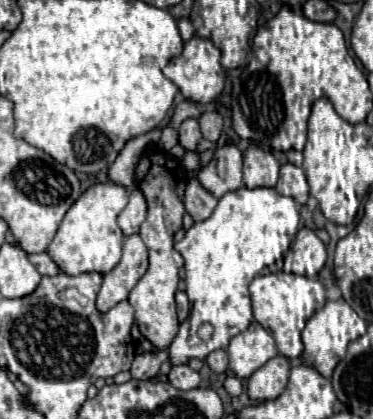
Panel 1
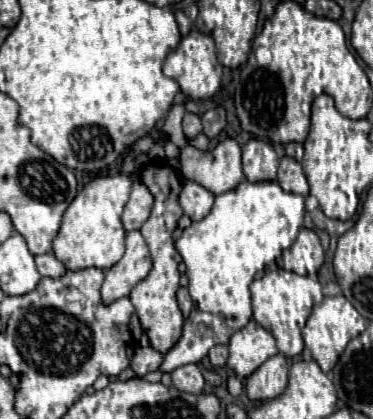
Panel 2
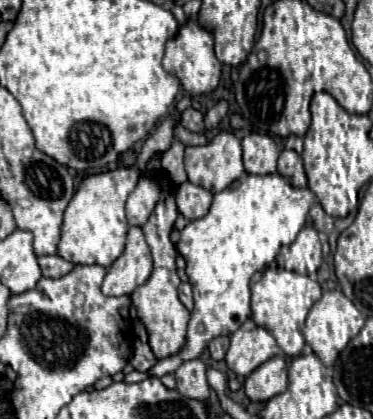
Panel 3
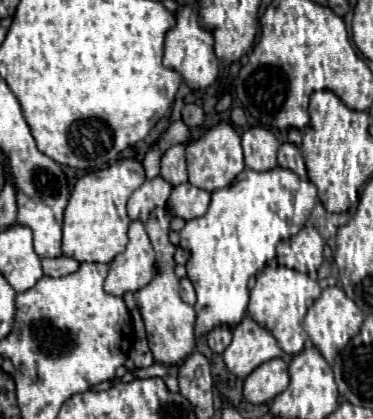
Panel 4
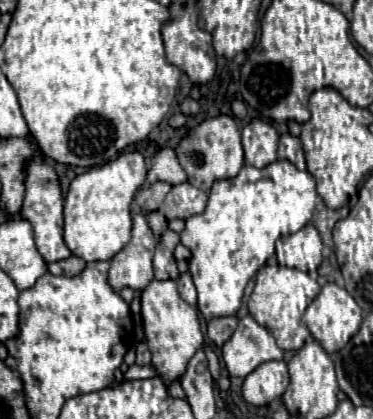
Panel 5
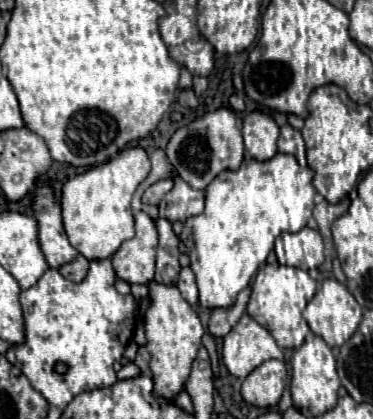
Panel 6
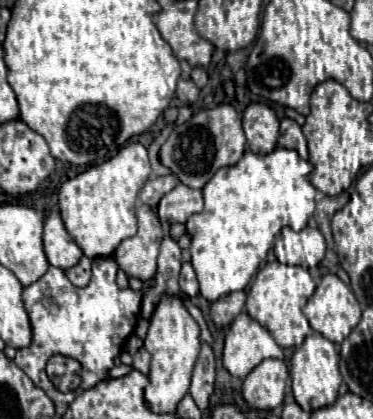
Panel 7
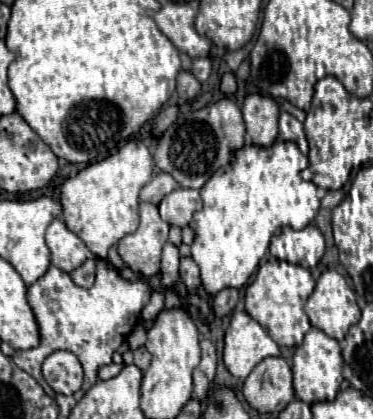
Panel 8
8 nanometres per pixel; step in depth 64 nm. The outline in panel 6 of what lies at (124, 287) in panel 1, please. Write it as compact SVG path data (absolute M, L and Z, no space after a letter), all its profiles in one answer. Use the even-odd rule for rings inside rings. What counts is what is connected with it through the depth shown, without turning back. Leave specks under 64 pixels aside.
M142 210L134 212L136 236L126 240L112 256L116 276L128 284L150 284L154 280L154 260L158 246L156 222Z

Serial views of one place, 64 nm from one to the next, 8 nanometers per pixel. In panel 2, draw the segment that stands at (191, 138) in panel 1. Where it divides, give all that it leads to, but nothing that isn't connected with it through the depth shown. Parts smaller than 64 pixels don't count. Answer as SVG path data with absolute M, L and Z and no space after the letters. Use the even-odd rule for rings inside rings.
M186 112L184 114L184 120L182 120L182 128L184 128L184 136L186 138L194 138L196 134L200 134L202 132L200 116L198 114L192 114L192 112Z

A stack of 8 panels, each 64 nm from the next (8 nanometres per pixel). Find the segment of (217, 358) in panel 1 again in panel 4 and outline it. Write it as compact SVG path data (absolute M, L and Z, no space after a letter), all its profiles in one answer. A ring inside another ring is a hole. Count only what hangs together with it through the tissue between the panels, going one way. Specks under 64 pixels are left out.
M216 326L208 332L208 346L212 348L212 352L222 354L224 348L230 344L232 340L232 328L230 326Z

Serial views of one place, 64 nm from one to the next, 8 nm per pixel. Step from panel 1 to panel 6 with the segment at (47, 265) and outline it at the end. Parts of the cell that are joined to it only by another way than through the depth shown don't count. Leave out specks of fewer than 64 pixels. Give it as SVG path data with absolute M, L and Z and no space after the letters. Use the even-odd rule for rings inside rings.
M78 256L74 262L64 264L58 270L60 270L60 274L64 278L68 278L72 282L82 282L86 278L86 274L88 274L88 266L90 266L90 262L84 256Z

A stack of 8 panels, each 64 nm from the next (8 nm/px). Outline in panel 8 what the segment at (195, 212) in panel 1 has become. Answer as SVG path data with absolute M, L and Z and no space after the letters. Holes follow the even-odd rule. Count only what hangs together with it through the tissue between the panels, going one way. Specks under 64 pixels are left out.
M178 188L176 192L170 192L162 202L160 202L160 216L172 226L184 228L190 224L192 214L202 208L200 192L190 190L190 188Z

